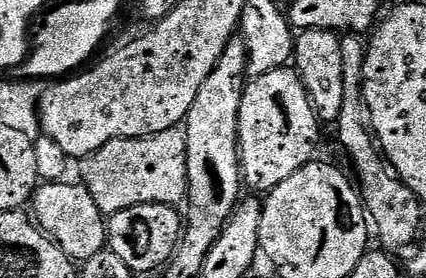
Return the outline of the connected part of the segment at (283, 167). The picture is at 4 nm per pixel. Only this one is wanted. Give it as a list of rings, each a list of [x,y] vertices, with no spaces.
[[[295,69],[274,70],[255,79],[253,84],[243,87],[238,124],[239,157],[245,185],[255,193],[267,194],[315,159],[320,119]]]

